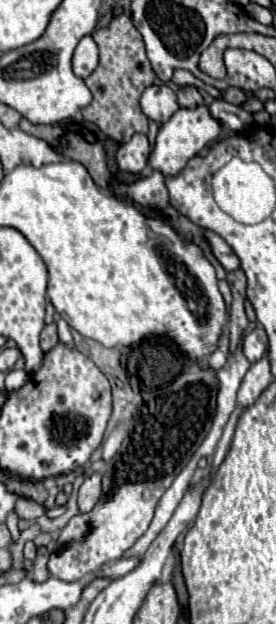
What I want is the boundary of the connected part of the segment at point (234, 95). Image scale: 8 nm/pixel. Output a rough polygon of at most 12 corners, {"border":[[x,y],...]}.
{"border":[[230,87],[222,99],[240,105],[247,97],[243,90]]}

